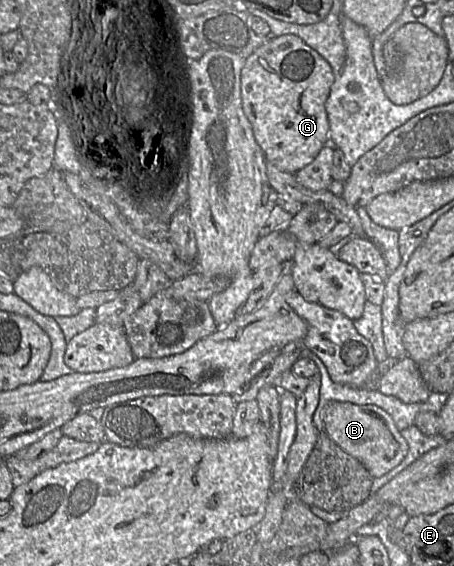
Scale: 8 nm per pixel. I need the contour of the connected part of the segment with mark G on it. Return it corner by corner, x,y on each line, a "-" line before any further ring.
296,35
269,37
245,59
240,75
242,109
266,163
295,174
329,144
325,103
333,82
330,64

